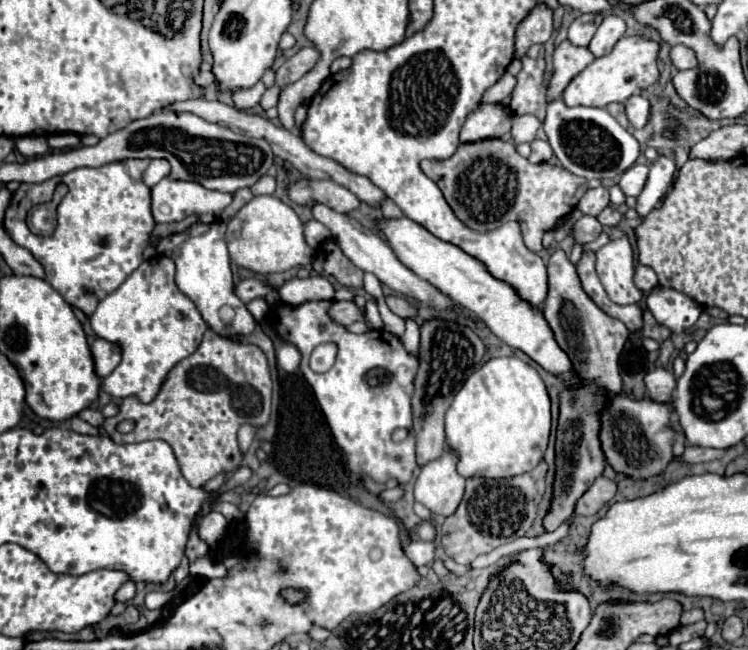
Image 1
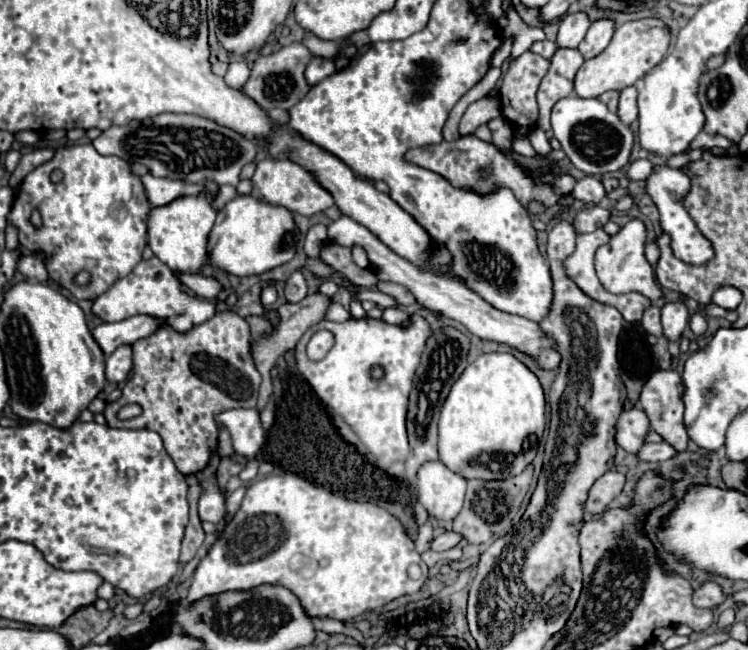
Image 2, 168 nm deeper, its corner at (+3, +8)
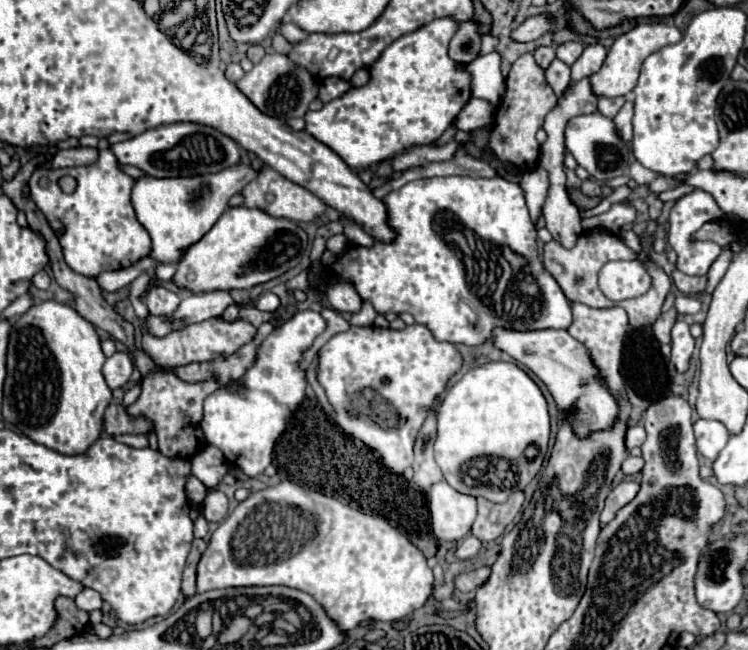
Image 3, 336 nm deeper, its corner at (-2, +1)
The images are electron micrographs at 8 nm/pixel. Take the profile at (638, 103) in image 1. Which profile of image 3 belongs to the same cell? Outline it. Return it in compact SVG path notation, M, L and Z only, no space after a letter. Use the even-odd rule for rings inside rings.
M627 98L625 106L619 110L619 114L613 118L615 122L615 128L617 128L617 134L621 136L623 142L631 142L631 136L633 136L633 130L631 130L631 118L633 118L633 100Z

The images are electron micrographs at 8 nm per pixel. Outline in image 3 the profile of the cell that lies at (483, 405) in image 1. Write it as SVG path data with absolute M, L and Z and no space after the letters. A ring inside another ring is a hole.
M489 362L469 370L443 396L437 408L435 460L443 470L449 486L457 492L485 498L489 502L505 502L511 492L523 490L541 470L549 442L549 412L539 386L511 362Z

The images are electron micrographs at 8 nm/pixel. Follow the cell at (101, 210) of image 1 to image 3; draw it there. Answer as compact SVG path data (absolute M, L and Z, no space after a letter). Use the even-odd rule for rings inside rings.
M101 150L99 160L91 166L77 166L77 168L55 168L55 170L35 170L29 178L31 198L37 208L45 214L51 222L53 230L65 228L65 234L59 236L65 262L79 274L89 278L97 278L103 270L119 270L133 266L143 256L151 252L151 238L147 230L139 224L135 210L131 206L131 188L133 178L119 170L117 158L111 150ZM47 176L51 184L47 188L39 186L39 180ZM61 176L73 176L77 180L77 190L69 196L61 192L57 180Z

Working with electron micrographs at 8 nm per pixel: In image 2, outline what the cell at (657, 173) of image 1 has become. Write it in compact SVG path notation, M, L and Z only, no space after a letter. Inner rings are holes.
M656 165L652 175L646 179L646 193L652 197L652 201L656 203L658 211L660 211L660 223L662 223L662 229L672 237L672 249L674 249L674 255L686 263L692 263L692 265L702 265L706 261L710 261L714 257L714 251L712 251L712 245L708 243L708 239L704 239L698 231L698 227L694 225L694 221L690 219L690 215L686 213L686 209L682 207L680 199L688 193L688 177L680 171L680 169L674 169L674 167L668 167L668 165Z

